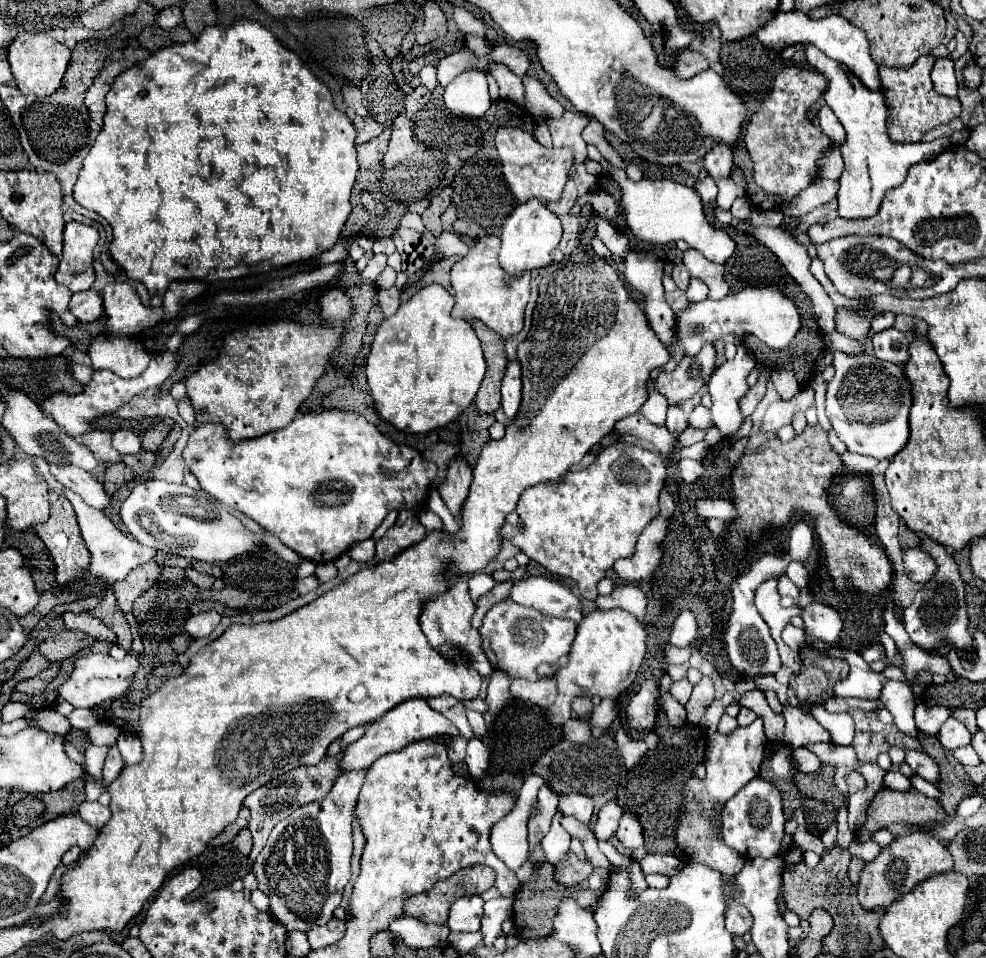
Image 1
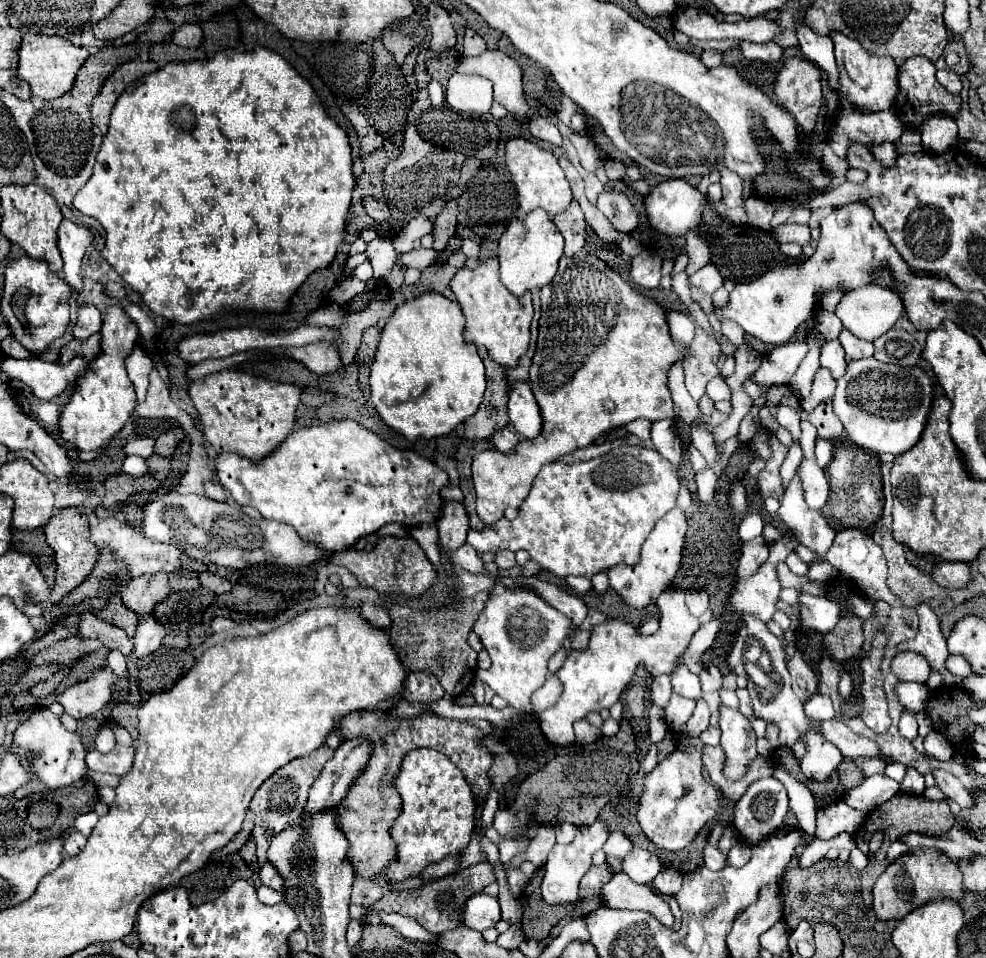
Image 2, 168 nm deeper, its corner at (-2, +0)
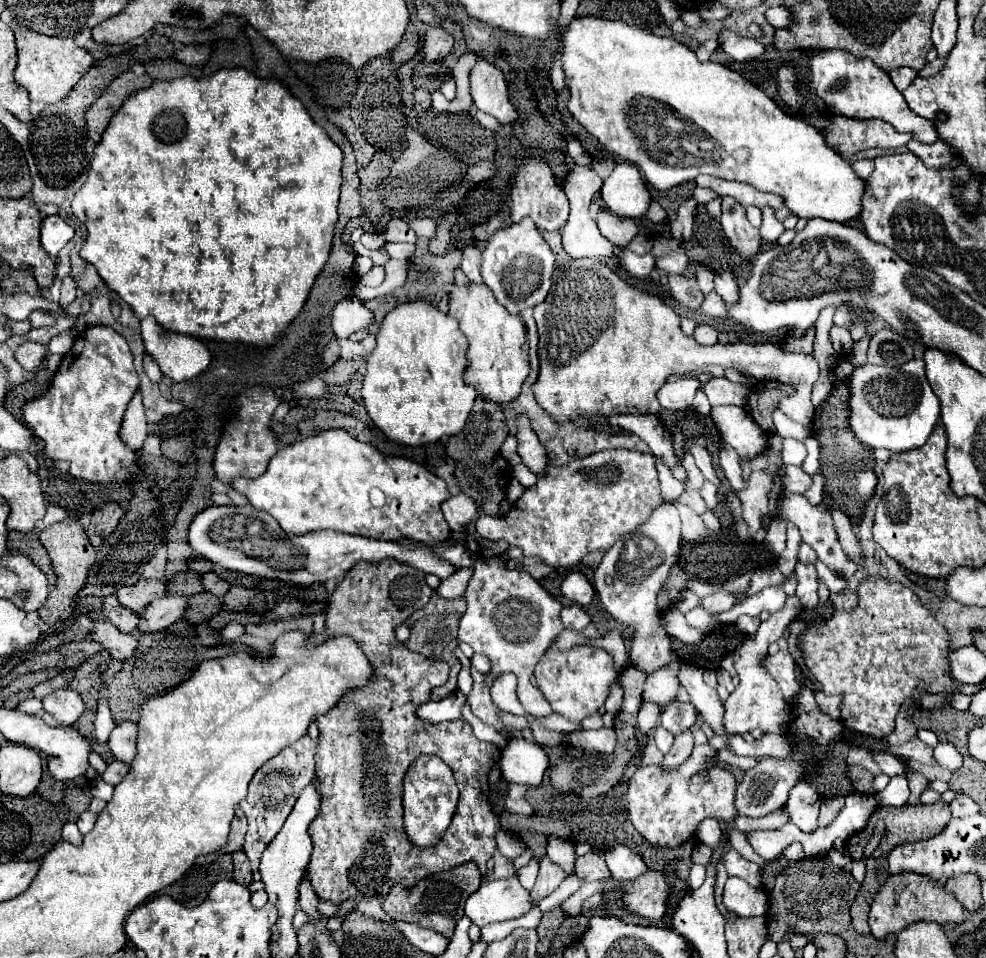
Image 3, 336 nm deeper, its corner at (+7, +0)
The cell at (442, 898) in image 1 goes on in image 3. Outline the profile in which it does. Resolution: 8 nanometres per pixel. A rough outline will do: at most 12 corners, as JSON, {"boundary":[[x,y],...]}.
{"boundary":[[474,862],[392,886],[394,920],[452,938],[482,884]]}

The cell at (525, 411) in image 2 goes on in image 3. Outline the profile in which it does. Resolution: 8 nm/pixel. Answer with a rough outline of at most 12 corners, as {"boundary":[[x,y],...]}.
{"boundary":[[524,416],[518,418],[518,454],[536,476],[550,466],[548,452]]}

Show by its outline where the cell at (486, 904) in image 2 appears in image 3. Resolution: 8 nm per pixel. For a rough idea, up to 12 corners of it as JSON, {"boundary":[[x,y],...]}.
{"boundary":[[516,876],[482,882],[466,900],[480,928],[532,910]]}

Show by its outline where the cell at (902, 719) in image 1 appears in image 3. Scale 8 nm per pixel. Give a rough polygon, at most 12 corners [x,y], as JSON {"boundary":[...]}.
{"boundary":[[938,744],[934,760],[948,770],[962,766],[962,754],[952,744]]}

